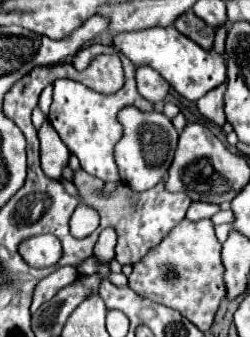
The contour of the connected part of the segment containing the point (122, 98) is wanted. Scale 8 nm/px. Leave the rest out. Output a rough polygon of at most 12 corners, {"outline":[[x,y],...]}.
{"outline":[[119,57],[125,85],[103,95],[57,79],[49,123],[81,169],[119,181],[117,111],[153,103],[135,87],[135,65]]}

